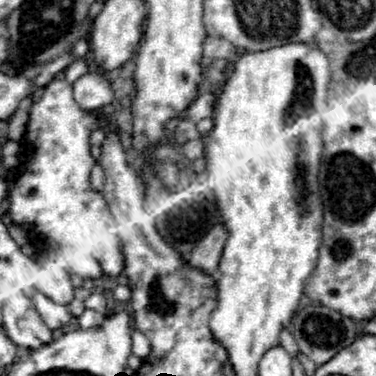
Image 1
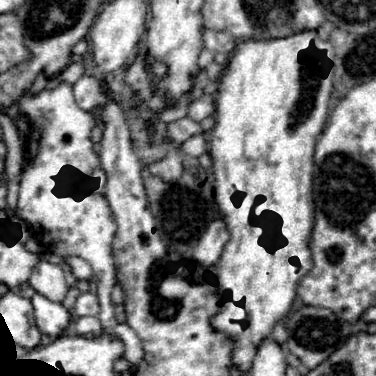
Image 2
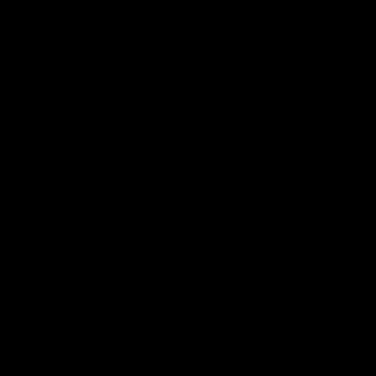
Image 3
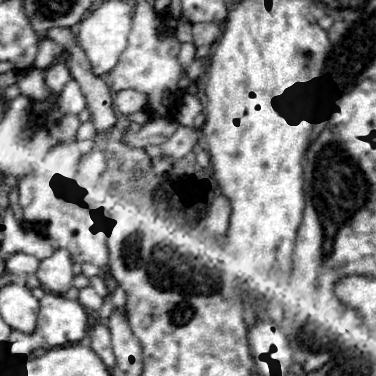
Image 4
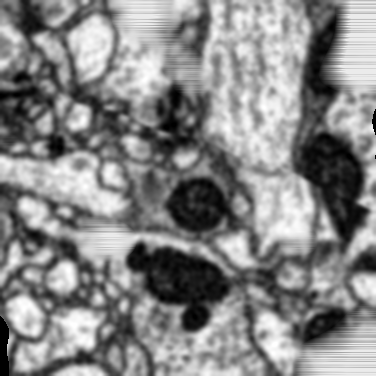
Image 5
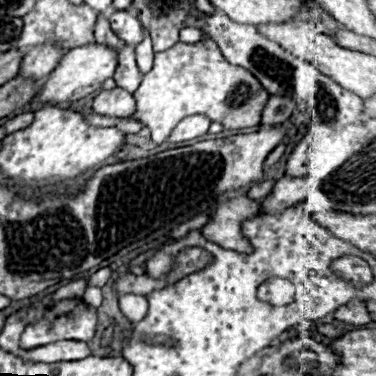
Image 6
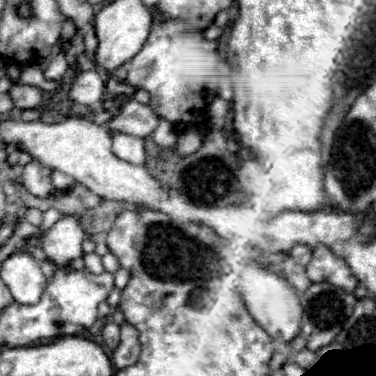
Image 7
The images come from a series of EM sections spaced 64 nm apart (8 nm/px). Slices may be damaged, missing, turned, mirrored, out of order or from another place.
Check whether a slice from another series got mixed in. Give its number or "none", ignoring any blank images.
6

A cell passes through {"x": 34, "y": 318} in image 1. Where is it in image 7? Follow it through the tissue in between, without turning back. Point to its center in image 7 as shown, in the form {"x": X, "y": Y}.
{"x": 21, "y": 274}

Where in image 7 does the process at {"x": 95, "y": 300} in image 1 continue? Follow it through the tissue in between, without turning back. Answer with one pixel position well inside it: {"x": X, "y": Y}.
{"x": 93, "y": 264}

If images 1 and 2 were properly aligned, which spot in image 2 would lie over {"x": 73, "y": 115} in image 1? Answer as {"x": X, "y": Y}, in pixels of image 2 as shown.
{"x": 78, "y": 112}

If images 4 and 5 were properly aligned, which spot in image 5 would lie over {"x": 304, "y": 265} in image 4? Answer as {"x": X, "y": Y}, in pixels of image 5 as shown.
{"x": 322, "y": 265}

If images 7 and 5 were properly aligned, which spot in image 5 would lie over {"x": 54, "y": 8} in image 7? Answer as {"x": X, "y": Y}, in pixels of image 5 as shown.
{"x": 20, "y": 32}

